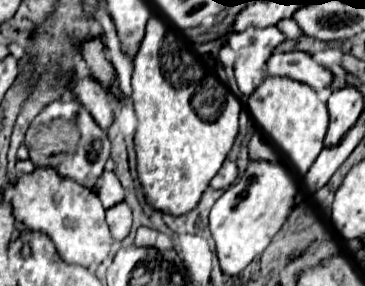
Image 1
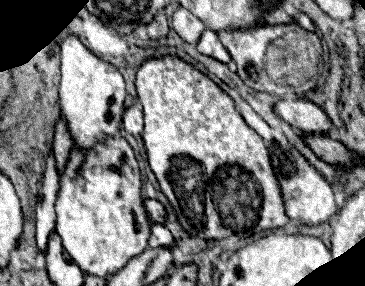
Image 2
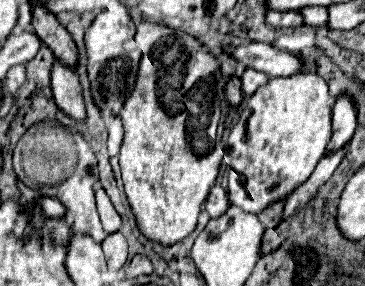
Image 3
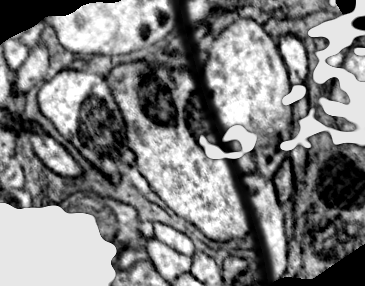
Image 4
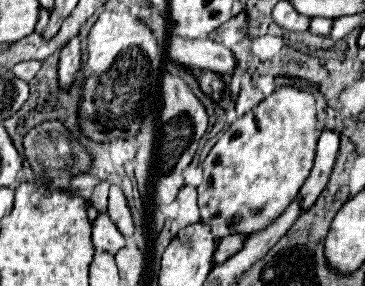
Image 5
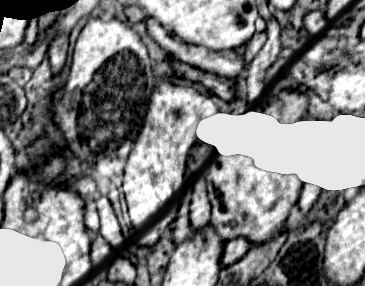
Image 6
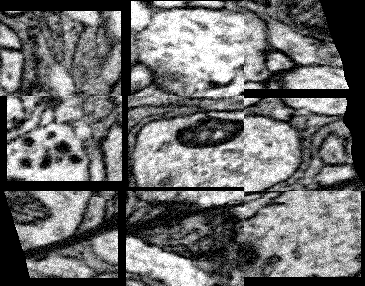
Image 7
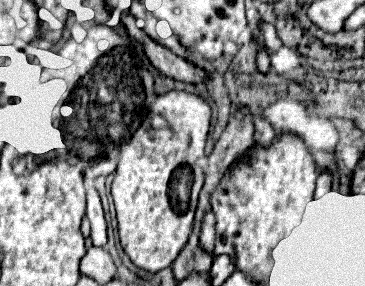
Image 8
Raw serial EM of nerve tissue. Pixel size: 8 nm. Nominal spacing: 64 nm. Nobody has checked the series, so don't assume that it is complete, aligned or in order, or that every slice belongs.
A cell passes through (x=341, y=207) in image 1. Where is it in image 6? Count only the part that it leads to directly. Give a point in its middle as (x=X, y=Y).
(x=351, y=245)

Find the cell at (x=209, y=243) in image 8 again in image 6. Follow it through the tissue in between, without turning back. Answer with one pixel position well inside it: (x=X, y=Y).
(x=200, y=209)

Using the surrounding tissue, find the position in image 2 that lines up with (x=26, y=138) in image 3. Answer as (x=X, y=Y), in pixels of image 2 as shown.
(x=321, y=59)

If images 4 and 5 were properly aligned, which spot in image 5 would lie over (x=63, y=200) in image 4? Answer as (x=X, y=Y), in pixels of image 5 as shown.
(x=48, y=115)

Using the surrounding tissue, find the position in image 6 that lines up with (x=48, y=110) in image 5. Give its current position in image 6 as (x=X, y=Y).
(x=45, y=115)

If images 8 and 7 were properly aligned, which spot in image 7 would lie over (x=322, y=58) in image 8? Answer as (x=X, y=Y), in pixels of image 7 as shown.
(x=49, y=53)

